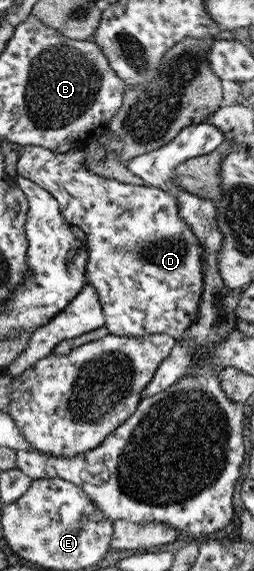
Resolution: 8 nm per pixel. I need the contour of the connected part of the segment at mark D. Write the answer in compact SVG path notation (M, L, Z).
M19 146L19 149L17 176L28 178L48 190L58 201L64 221L81 228L86 235L86 280L98 293L109 334L144 336L160 333L168 334L176 341L188 338L188 328L200 316L198 304L204 292L204 261L198 237L179 217L176 196L148 184L124 184L88 171L83 164L85 150L55 154L43 147Z

